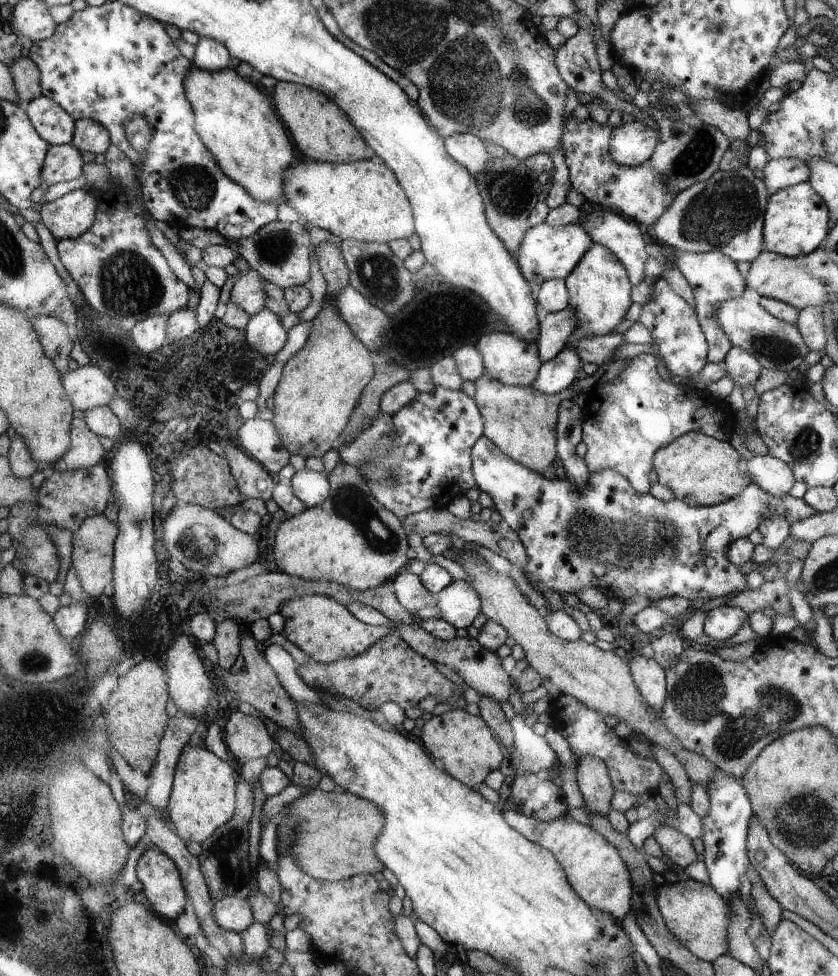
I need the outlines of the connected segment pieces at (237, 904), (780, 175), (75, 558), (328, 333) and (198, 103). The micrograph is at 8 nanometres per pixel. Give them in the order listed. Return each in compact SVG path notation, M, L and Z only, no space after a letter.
M224 897L215 901L212 916L224 930L241 934L254 924L250 900L242 897Z
M800 158L770 159L768 164L762 167L762 172L764 184L772 193L796 186L798 183L807 183L810 178L808 164Z
M103 514L86 517L82 526L73 532L71 565L76 568L85 596L102 596L106 586L112 584L112 544L119 536L119 527Z
M324 240L316 245L315 255L327 282L327 294L321 304L321 310L312 320L312 332L308 336L308 342L304 344L302 350L298 350L290 360L287 360L283 367L280 382L273 394L274 406L272 406L273 422L276 424L276 430L279 431L280 442L292 455L300 454L306 459L310 456L322 457L333 448L340 432L348 424L348 420L358 404L358 398L362 396L364 388L368 386L368 382L372 380L375 373L372 360L370 360L370 351L360 342L359 338L356 338L355 332L344 322L344 318L340 318L340 310L334 304L336 296L350 285L351 281L351 270L347 266L342 247L338 243Z
M198 66L184 78L184 94L195 114L195 129L215 155L223 173L244 186L258 202L276 206L286 203L283 173L294 164L294 148L288 142L282 122L276 118L270 98L250 84L250 80L240 78L234 68L212 72Z

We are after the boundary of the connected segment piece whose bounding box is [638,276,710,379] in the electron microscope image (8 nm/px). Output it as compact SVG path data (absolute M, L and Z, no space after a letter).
M657 277L652 294L654 296L650 298L650 302L642 307L638 321L654 334L654 344L658 346L668 372L680 378L690 379L708 363L707 353L710 352L710 344L707 342L706 332L695 309L683 296L672 290L668 278Z

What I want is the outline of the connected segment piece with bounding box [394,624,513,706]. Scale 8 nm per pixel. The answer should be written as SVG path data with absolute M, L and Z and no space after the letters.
M404 624L404 626L394 626L394 630L408 646L412 647L412 650L434 663L436 662L450 668L462 678L465 684L474 688L480 696L494 698L496 702L500 702L500 706L503 703L510 704L509 699L512 692L511 687L513 686L511 675L502 669L501 658L497 653L486 650L486 648L480 646L479 642L476 642L476 639L472 639L469 636L463 638L457 636L452 640L444 641L434 638L432 634L428 634L428 631L424 630L420 625L418 628L414 628L414 626Z

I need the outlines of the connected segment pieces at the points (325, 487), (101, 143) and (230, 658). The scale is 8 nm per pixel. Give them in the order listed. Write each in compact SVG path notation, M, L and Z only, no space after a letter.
M306 468L297 470L288 482L294 494L306 504L307 508L322 504L331 491L330 482L325 473Z
M92 119L76 120L74 127L74 136L71 142L75 147L80 149L80 152L91 152L95 156L104 154L110 148L111 135L109 134L107 127L102 126L100 122L96 122Z
M217 619L213 644L218 652L217 666L228 671L240 654L240 628L235 619Z

